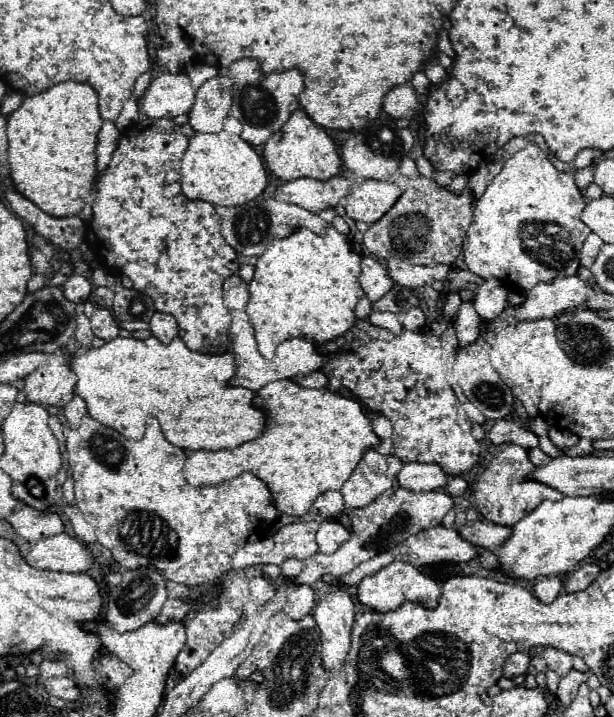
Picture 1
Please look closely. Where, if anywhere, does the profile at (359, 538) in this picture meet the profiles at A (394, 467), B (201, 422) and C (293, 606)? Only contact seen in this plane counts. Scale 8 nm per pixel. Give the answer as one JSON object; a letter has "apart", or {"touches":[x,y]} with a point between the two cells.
{"A":{"touches":[371,502]},"B":"apart","C":{"touches":[300,583]}}

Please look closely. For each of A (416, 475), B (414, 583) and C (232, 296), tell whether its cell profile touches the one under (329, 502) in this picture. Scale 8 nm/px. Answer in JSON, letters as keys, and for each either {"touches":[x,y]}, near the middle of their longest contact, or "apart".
{"A":"apart","B":"apart","C":"apart"}

